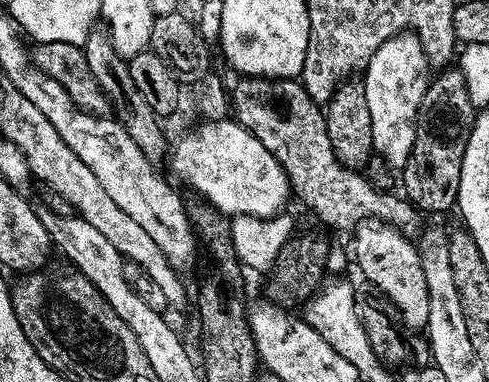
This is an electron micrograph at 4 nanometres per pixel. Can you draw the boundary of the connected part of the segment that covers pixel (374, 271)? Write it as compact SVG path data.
M362 220L355 229L353 252L361 272L397 307L399 315L409 328L424 329L429 322L429 291L423 274L421 254L416 243L408 240L406 233L382 220Z

